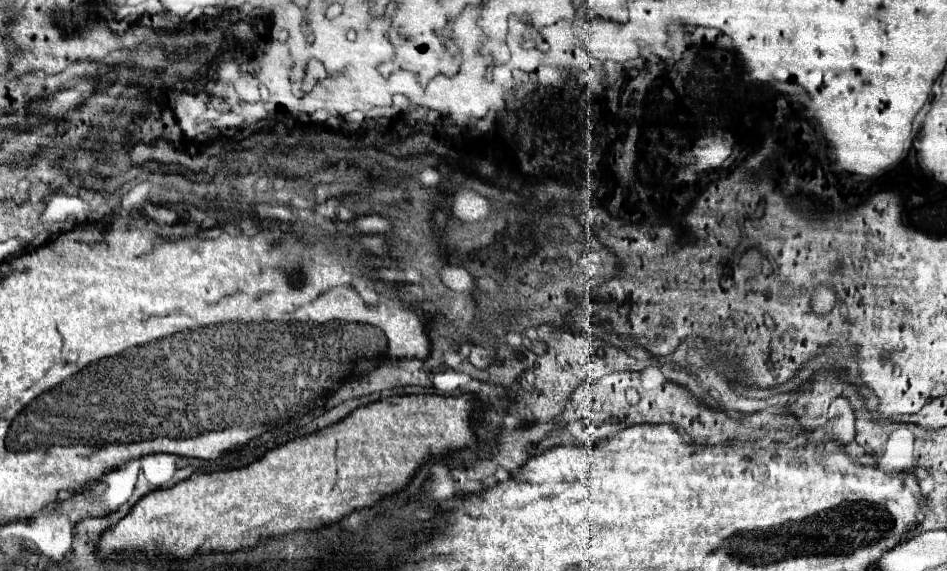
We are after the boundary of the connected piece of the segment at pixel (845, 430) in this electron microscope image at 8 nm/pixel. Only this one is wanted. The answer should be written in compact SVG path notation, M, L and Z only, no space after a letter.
M836 398L828 410L828 428L832 432L830 440L840 442L842 446L854 440L854 410L846 398Z

